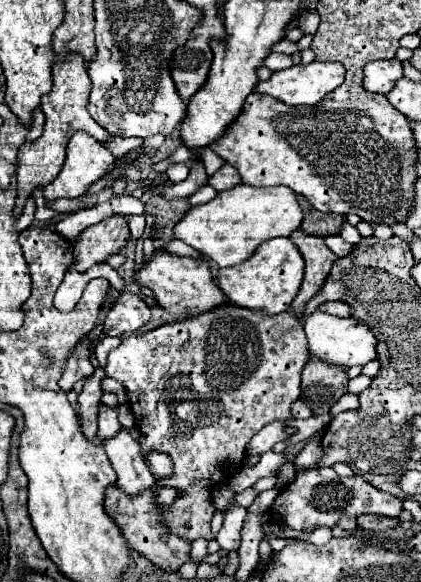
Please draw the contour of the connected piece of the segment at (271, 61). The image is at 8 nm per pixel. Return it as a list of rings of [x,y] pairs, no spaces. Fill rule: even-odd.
[[[270,53],[264,61],[262,61],[264,67],[268,67],[272,73],[278,71],[278,69],[284,69],[284,67],[290,67],[294,65],[292,63],[292,57],[290,55],[282,55],[282,53]]]

